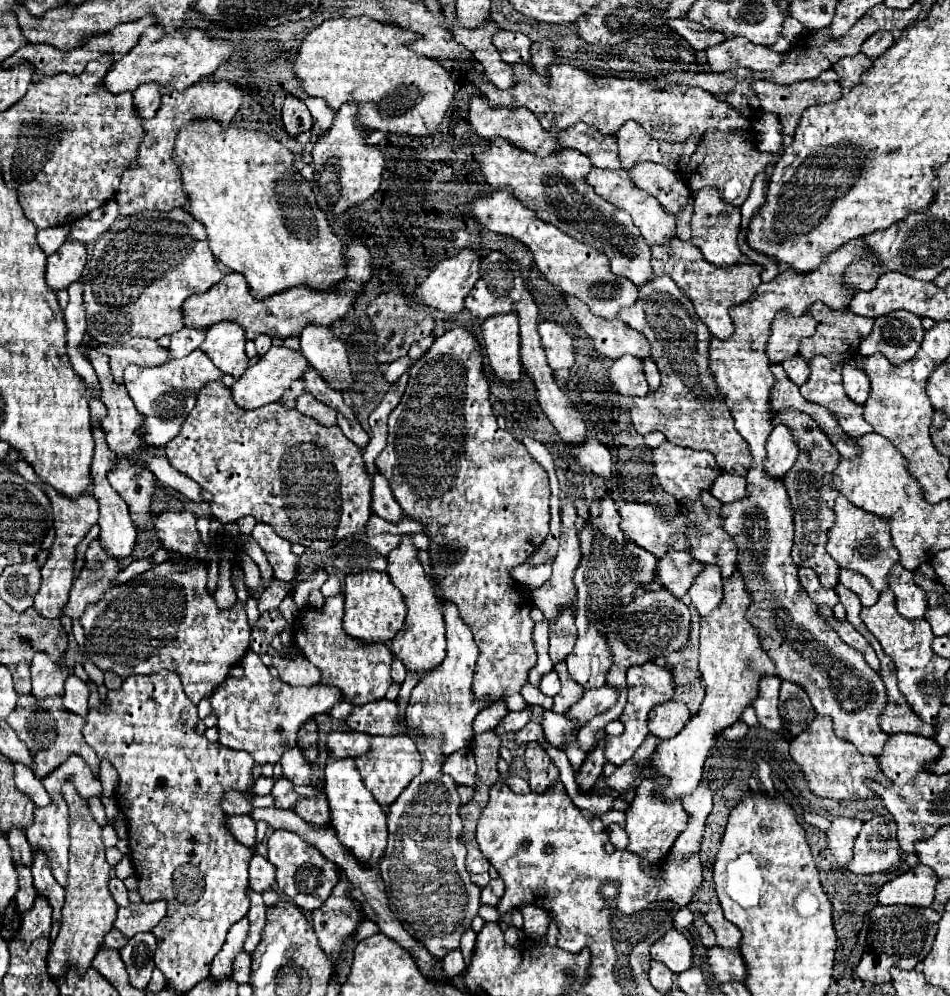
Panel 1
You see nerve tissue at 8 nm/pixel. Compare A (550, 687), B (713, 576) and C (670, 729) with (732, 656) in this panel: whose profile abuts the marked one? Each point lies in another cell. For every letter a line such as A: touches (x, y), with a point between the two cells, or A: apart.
A: apart
B: touches (720, 603)
C: touches (679, 732)

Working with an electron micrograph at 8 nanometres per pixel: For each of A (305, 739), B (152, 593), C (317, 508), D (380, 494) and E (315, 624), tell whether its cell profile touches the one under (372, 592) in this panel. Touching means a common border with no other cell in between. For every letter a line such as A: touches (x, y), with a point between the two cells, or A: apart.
A: apart
B: apart
C: apart
D: apart
E: touches (348, 633)

